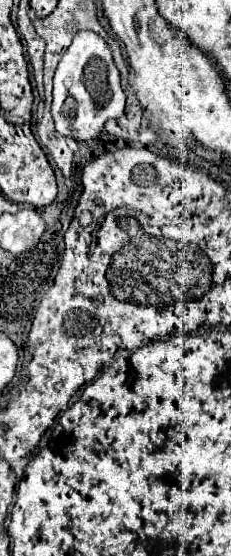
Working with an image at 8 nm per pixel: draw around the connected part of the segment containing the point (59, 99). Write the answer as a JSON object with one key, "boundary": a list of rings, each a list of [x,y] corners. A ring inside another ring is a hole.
{"boundary":[[[78,31],[54,75],[52,115],[58,133],[78,141],[98,139],[104,123],[120,117],[124,113],[124,105],[126,95],[120,87],[120,73],[114,65],[110,45],[94,31]]]}

